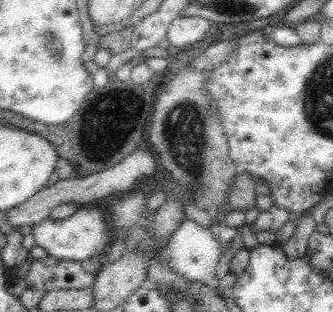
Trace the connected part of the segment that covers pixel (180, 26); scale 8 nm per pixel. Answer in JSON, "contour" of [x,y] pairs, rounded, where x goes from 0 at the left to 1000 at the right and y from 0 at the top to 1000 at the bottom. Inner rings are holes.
{"contour":[[[535,51],[505,90],[498,122],[514,144],[547,157],[610,128],[634,67],[610,54]]]}

